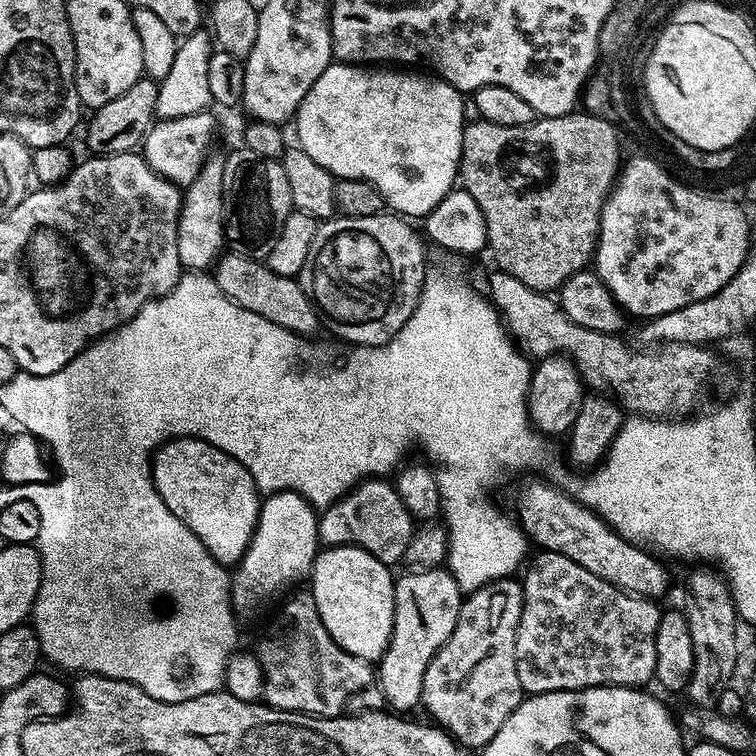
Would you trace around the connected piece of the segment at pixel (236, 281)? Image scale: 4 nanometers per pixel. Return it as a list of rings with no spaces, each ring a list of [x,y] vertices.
[[[228,250],[214,265],[214,279],[218,290],[222,290],[226,298],[254,314],[262,314],[262,318],[274,322],[274,326],[282,326],[307,337],[313,335],[312,331],[316,327],[321,327],[322,321],[312,304],[312,299],[304,293],[299,279],[274,274],[274,270],[270,270],[267,263]]]

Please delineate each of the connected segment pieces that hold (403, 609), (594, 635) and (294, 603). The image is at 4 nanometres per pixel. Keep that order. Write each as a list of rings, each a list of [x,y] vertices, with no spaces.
[[[447,567],[421,568],[408,570],[404,577],[395,581],[396,593],[394,594],[394,626],[392,637],[384,657],[378,662],[378,685],[385,695],[387,707],[396,714],[408,714],[412,707],[422,701],[422,678],[426,678],[426,666],[442,650],[446,638],[454,634],[454,626],[458,626],[458,614],[462,603],[462,593],[458,582],[448,571]]]
[[[543,550],[535,553],[537,556],[531,557],[526,571],[522,576],[524,586],[524,605],[522,606],[522,618],[518,626],[518,638],[516,639],[516,665],[518,666],[518,682],[524,688],[525,693],[535,694],[537,692],[557,692],[558,690],[578,690],[579,688],[597,688],[598,686],[626,686],[627,688],[638,688],[647,685],[647,680],[651,681],[655,677],[654,638],[658,638],[658,622],[660,621],[661,605],[654,600],[647,600],[644,596],[631,596],[628,592],[623,592],[621,588],[616,588],[610,582],[598,578],[598,574],[590,574],[590,570],[582,570],[578,562],[570,562],[566,554],[557,552],[545,552]]]
[[[311,594],[295,596],[288,598],[293,600],[283,601],[284,609],[272,624],[272,636],[254,648],[264,678],[263,699],[268,707],[282,712],[302,712],[321,718],[341,715],[350,696],[373,683],[373,665],[344,652],[342,646],[330,638],[330,630],[322,626],[316,600]]]

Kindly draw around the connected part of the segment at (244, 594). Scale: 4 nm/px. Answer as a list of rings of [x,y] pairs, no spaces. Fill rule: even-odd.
[[[297,492],[265,495],[252,542],[230,576],[233,613],[241,621],[252,620],[262,615],[276,599],[279,601],[285,594],[291,593],[295,584],[303,580],[305,583],[312,575],[320,547],[318,512],[307,498]]]

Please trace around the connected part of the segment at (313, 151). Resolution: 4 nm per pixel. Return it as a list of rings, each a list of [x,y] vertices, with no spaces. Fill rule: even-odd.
[[[333,62],[328,65],[326,70],[322,70],[318,82],[314,82],[314,86],[310,86],[306,98],[302,98],[300,109],[296,111],[294,117],[296,136],[300,139],[297,140],[298,146],[302,150],[306,150],[306,154],[310,154],[310,158],[314,158],[314,162],[318,162],[318,166],[322,166],[330,175],[342,180],[365,180],[373,184],[382,194],[385,205],[393,213],[405,218],[413,218],[412,216],[423,218],[427,216],[430,210],[434,210],[434,206],[438,206],[438,202],[442,202],[442,198],[446,198],[448,192],[457,187],[460,159],[462,158],[462,138],[464,137],[464,125],[466,123],[466,117],[464,117],[465,97],[457,88],[450,86],[435,74],[425,74],[420,70],[388,70],[392,72],[383,72],[382,69],[383,67],[380,66]]]

